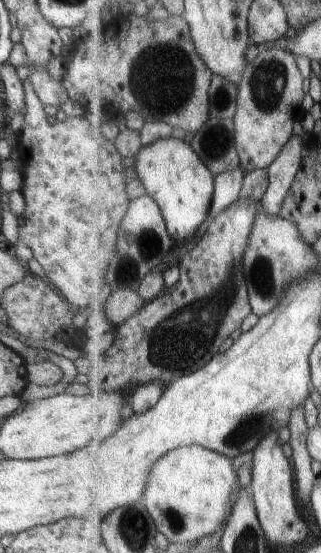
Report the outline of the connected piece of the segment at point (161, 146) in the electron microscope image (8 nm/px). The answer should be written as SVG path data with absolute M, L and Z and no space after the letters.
M167 137L157 139L153 144L144 145L137 156L136 163L139 178L149 189L148 194L158 200L163 207L165 218L168 222L169 230L175 240L191 240L195 236L195 232L203 226L203 222L209 218L211 206L213 206L213 198L216 195L216 177L212 168L201 158L197 149L187 140Z

